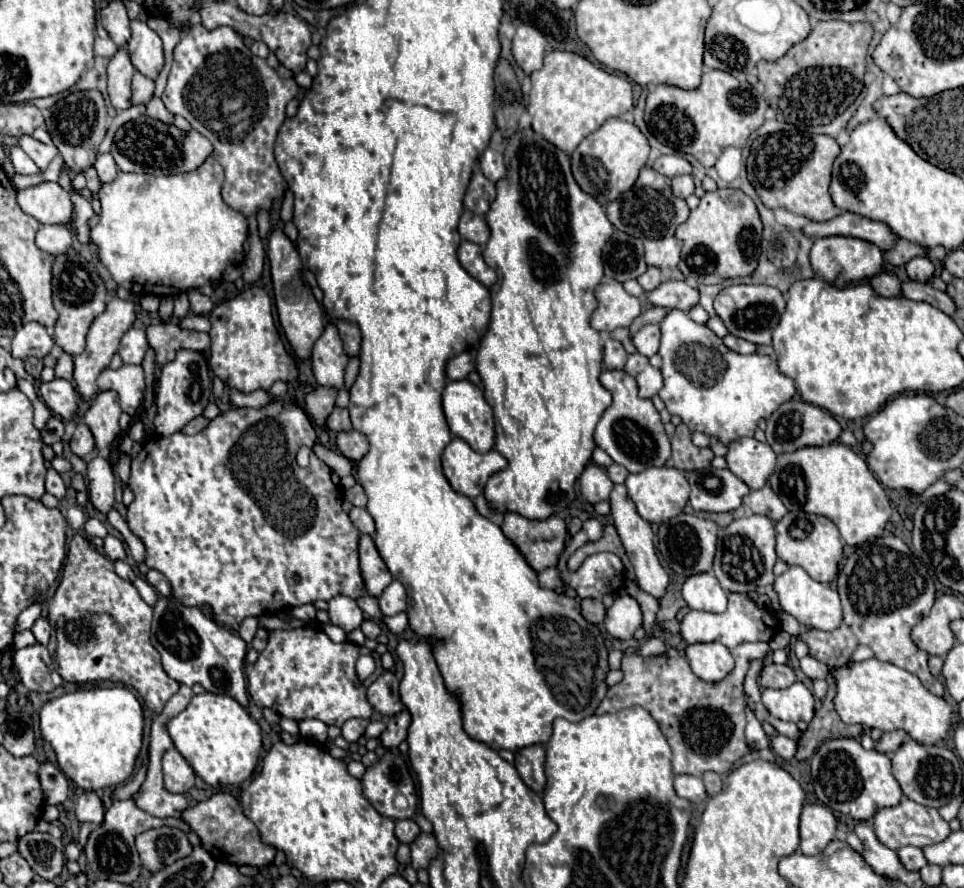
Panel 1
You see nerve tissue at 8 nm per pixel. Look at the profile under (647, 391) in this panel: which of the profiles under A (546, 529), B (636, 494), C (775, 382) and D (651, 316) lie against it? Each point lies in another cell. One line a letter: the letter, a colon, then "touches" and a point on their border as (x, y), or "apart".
A: apart
B: apart
C: touches (662, 381)
D: apart

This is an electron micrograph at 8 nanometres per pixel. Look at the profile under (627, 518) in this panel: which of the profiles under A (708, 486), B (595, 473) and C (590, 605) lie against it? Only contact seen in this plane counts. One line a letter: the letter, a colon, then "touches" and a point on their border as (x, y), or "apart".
A: apart
B: touches (610, 493)
C: apart

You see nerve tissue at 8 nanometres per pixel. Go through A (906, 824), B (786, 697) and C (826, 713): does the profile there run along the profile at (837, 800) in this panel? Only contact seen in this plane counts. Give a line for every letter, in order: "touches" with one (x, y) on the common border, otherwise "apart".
A: touches (886, 806)
B: apart
C: touches (834, 739)

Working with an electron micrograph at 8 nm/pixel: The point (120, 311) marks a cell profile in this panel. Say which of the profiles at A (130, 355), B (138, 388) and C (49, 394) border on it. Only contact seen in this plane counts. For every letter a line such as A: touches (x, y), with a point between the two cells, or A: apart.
A: touches (123, 335)
B: touches (97, 378)
C: touches (75, 388)

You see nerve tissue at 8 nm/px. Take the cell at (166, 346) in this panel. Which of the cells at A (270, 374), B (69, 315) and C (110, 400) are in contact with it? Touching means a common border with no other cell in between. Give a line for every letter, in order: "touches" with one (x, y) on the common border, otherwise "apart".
A: touches (210, 340)
B: apart
C: apart

